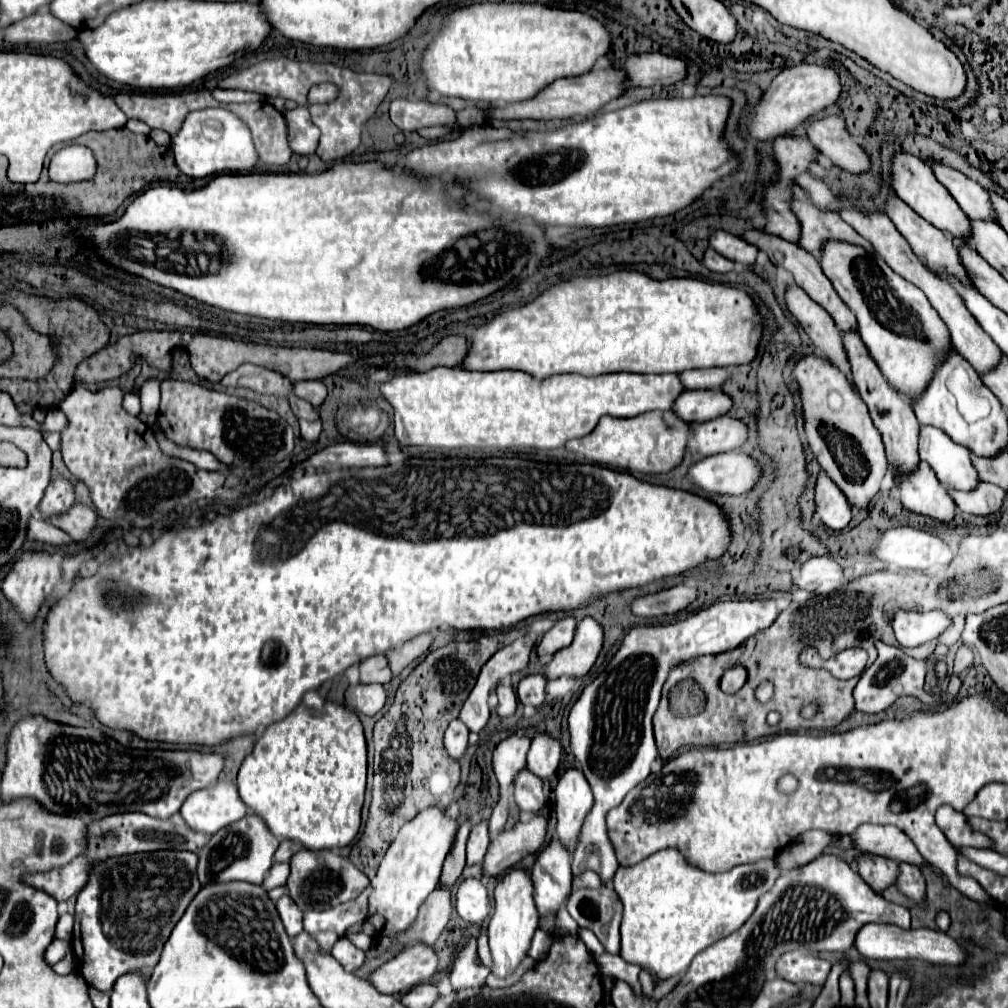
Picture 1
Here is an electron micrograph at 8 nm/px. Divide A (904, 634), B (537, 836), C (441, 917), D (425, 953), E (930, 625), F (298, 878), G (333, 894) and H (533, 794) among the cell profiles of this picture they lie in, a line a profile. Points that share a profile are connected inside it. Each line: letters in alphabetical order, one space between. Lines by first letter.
A E
B
C
D
F G
H

